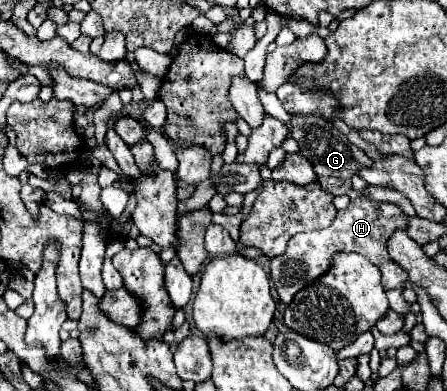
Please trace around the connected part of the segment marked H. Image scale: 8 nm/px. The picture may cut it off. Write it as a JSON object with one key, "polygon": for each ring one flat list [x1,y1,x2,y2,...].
{"polygon":[[367,196,353,200,345,210,337,212,335,222,325,230,313,230,297,234,289,240,287,250,271,258,271,280,283,304,289,304,293,296,307,284,315,282,331,268,331,258,339,252,357,252,367,256,383,272,383,288,401,288,407,280,407,272,393,262,387,252,387,240,395,230,407,230,407,214,391,202,375,202]]}

